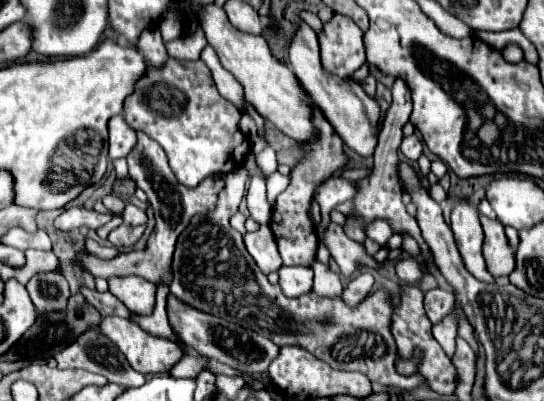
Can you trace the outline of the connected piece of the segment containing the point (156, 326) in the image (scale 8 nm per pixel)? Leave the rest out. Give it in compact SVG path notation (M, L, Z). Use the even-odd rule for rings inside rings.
M158 283L158 291L156 291L156 307L154 313L144 317L144 315L130 315L130 321L134 321L138 327L142 327L146 333L154 335L154 337L162 337L168 341L174 341L184 355L192 355L192 357L200 357L200 353L196 353L194 349L186 347L184 341L178 341L178 337L172 333L172 329L168 327L168 317L166 317L166 297L168 297L168 285L166 283Z

